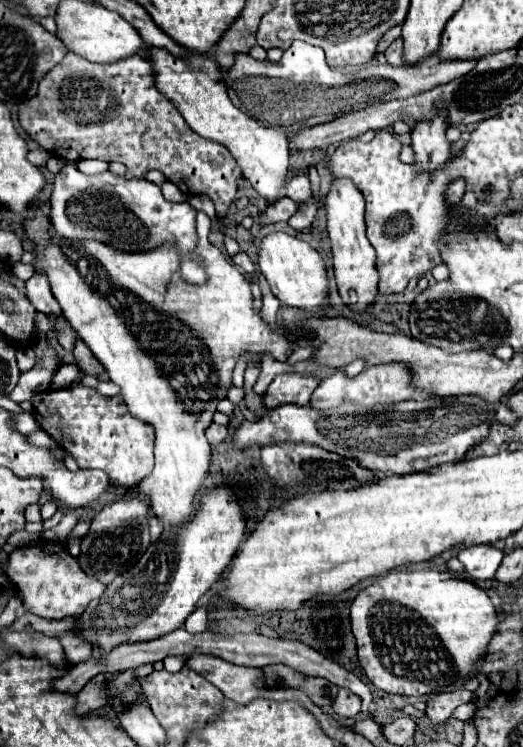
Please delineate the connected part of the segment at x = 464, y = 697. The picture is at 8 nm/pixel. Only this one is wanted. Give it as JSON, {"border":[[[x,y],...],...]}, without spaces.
{"border":[[[466,689],[432,695],[426,705],[426,717],[430,721],[430,727],[436,729],[438,725],[446,725],[452,715],[452,705],[462,705],[470,699],[472,699],[472,691],[466,691]]]}

